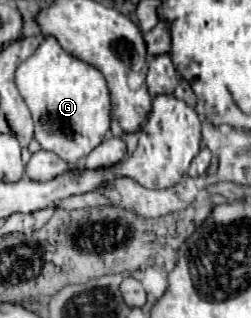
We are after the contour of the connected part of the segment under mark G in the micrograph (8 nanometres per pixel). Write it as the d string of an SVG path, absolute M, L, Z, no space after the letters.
M52 36L18 66L16 86L32 112L34 138L66 162L88 156L110 130L110 96L102 72L64 52Z

